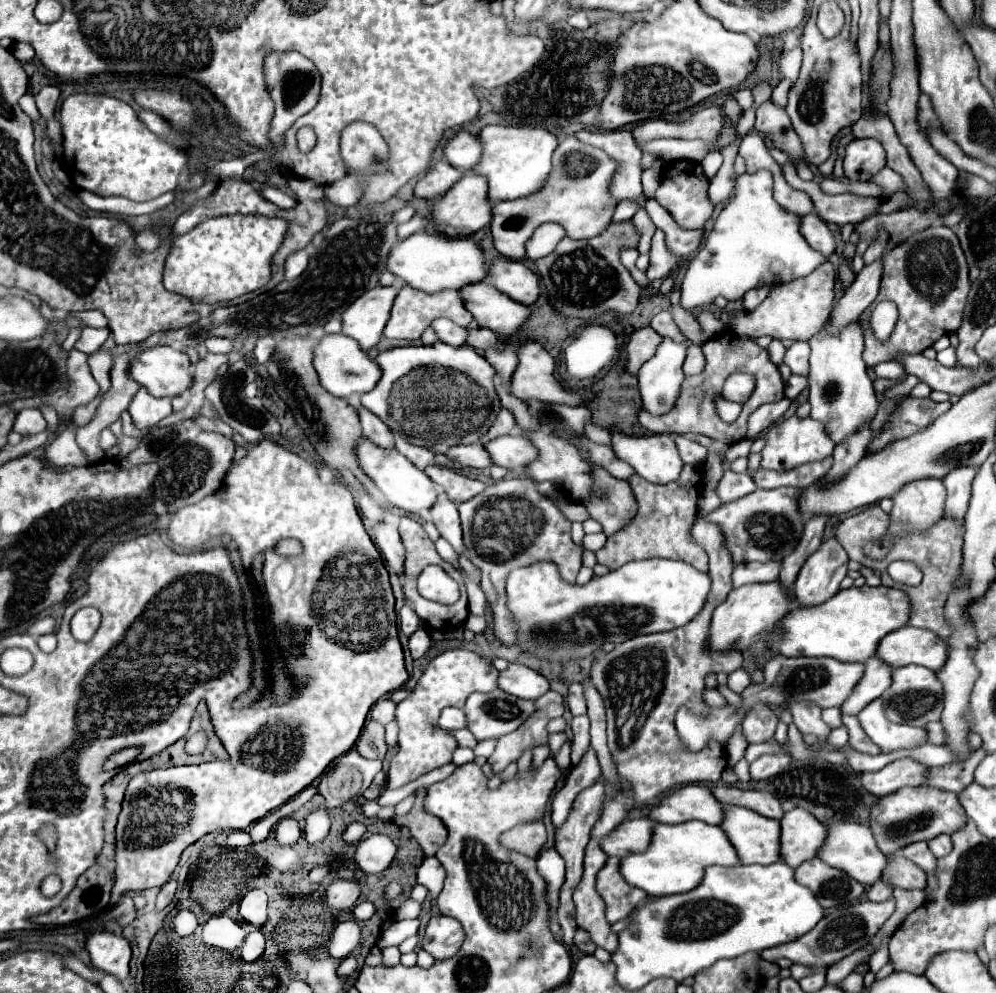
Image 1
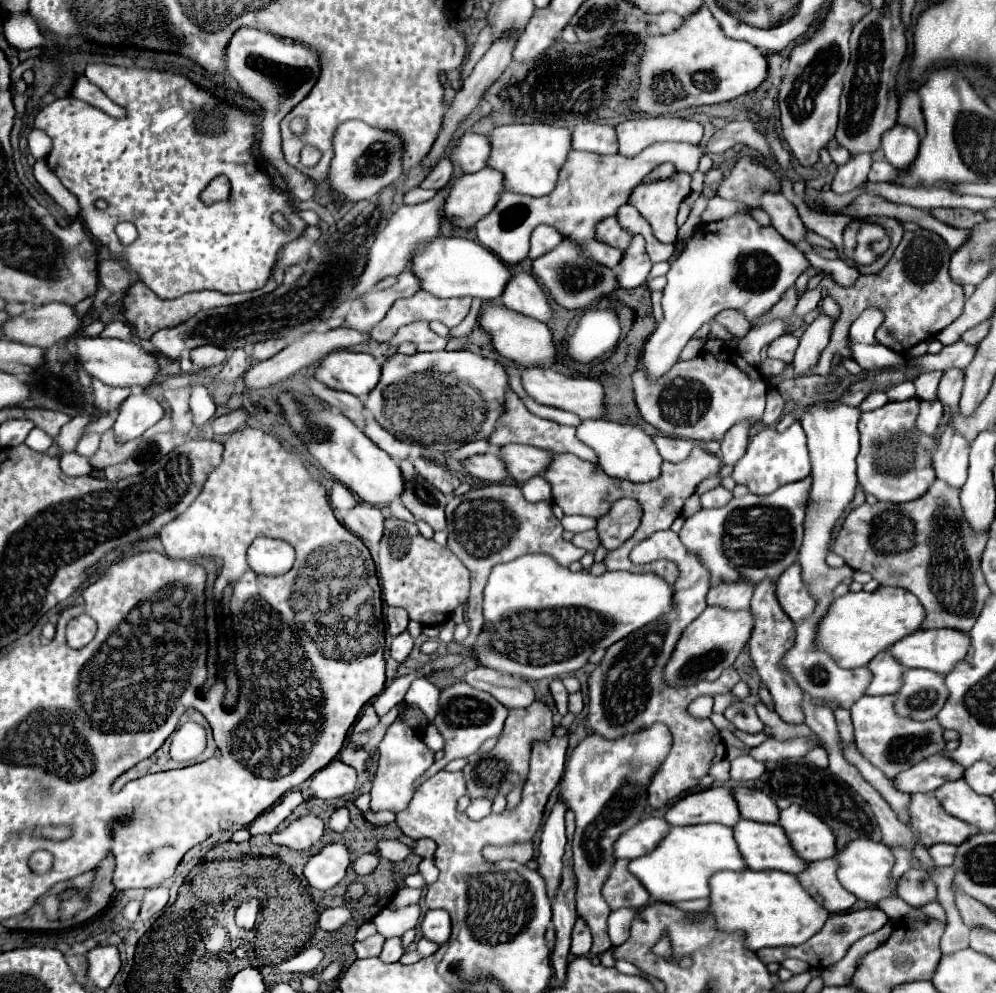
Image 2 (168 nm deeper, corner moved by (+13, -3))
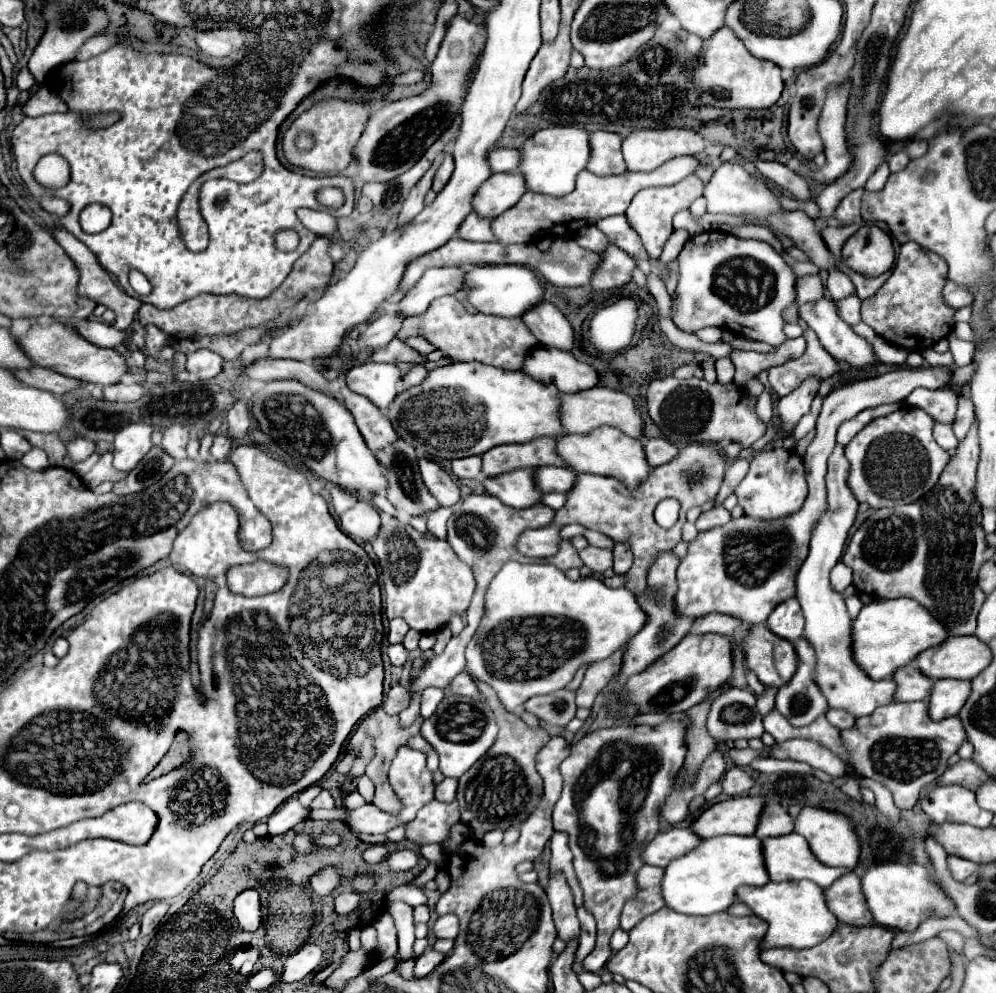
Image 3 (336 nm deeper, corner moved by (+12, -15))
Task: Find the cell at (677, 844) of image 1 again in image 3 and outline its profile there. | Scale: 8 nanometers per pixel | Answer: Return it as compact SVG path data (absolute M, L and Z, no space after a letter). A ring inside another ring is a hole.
M713 836L703 838L697 848L689 850L687 854L671 860L665 868L663 880L661 880L661 896L665 900L665 906L669 906L675 912L681 914L715 914L725 912L735 902L735 890L743 884L749 886L763 886L769 882L763 856L761 856L761 840L755 836Z

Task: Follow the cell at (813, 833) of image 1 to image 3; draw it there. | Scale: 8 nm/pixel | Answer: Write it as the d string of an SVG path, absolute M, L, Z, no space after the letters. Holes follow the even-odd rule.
M803 808L801 814L795 818L795 832L807 840L813 856L821 864L835 868L855 868L859 860L857 836L853 836L853 828L849 828L849 820L845 820L845 816L821 812L821 808Z

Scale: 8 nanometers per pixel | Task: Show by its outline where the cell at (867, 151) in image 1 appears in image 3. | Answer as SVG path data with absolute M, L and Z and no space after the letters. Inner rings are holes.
M857 188L853 190L849 196L845 196L841 200L841 204L837 206L835 210L835 218L841 222L841 224L851 224L855 220L859 220L859 208L861 208L861 196L863 196L863 188Z

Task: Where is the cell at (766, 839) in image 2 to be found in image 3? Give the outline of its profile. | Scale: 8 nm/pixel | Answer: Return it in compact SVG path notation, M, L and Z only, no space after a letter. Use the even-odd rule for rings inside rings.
M795 832L785 834L785 836L777 836L777 838L765 838L763 840L763 858L765 858L765 868L767 874L773 882L785 882L785 880L811 880L821 888L827 888L829 884L833 884L837 878L841 878L841 874L851 872L847 868L829 868L819 864L817 858L813 858L807 840Z

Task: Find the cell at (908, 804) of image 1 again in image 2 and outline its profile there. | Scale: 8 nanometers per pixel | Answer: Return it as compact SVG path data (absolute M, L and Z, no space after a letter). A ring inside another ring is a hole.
M934 792L926 794L912 794L910 804L912 826L920 832L920 840L926 846L948 842L948 844L962 844L968 836L978 834L974 824L968 824L952 814L948 814L942 804L938 804Z

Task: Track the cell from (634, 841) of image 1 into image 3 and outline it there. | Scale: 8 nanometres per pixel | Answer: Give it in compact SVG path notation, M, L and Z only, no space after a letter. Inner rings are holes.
M671 826L667 830L661 830L641 852L643 864L661 866L669 864L669 860L693 850L699 844L699 838L683 826Z

